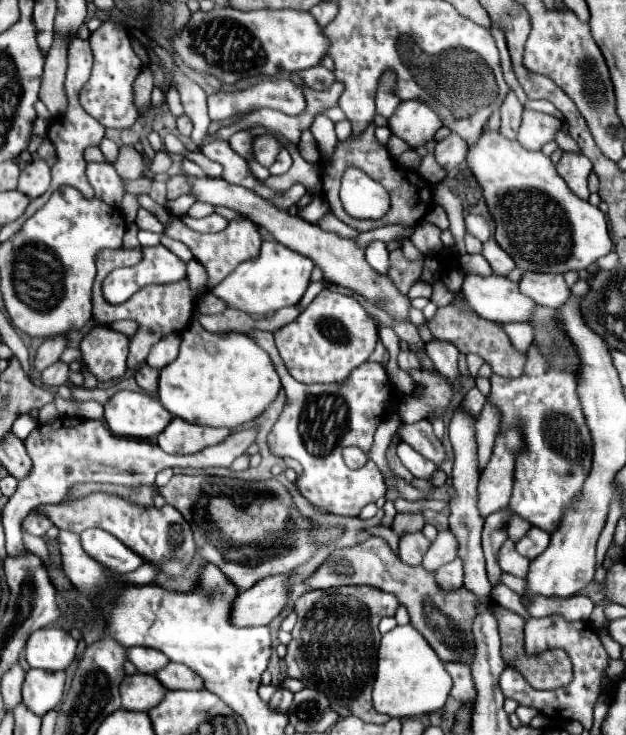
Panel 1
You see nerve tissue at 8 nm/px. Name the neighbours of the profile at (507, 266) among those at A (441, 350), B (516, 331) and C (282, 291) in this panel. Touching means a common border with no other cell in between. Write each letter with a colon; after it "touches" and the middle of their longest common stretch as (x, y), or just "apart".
A: apart
B: apart
C: apart

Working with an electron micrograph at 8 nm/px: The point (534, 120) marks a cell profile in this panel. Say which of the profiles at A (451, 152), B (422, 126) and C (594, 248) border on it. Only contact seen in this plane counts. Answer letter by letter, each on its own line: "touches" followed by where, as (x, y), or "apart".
A: apart
B: apart
C: touches (525, 146)

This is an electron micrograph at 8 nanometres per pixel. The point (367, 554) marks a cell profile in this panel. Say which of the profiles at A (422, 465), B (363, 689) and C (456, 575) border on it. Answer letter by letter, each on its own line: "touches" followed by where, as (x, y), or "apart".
A: apart
B: touches (363, 584)
C: touches (441, 591)

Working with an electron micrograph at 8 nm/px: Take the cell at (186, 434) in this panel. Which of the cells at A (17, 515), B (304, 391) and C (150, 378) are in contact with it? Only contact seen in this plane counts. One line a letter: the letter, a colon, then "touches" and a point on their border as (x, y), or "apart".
A: touches (191, 453)
B: apart
C: apart

